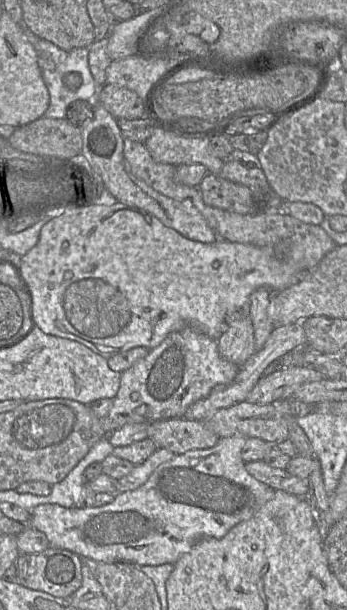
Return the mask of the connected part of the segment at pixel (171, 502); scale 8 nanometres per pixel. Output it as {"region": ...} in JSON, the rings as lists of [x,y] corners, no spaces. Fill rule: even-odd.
{"region":[[[244,436],[223,437],[211,448],[176,454],[156,468],[141,487],[113,494],[113,501],[100,507],[65,508],[57,504],[38,505],[30,510],[28,526],[44,533],[51,547],[68,550],[81,558],[103,563],[174,565],[180,556],[190,551],[200,539],[224,537],[235,525],[251,519],[273,497],[275,489],[257,481],[245,468],[241,450],[246,440]]]}

